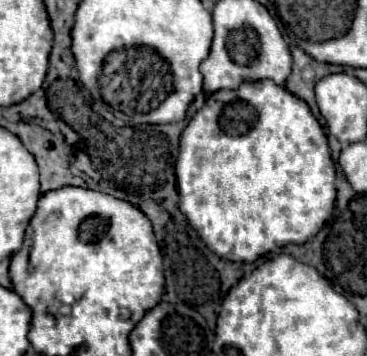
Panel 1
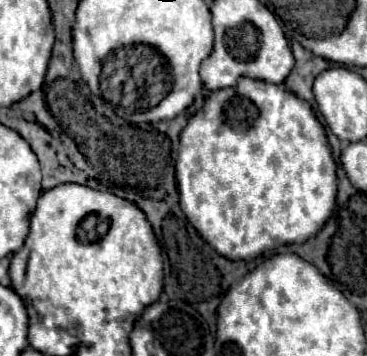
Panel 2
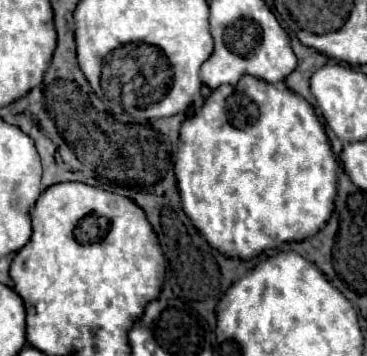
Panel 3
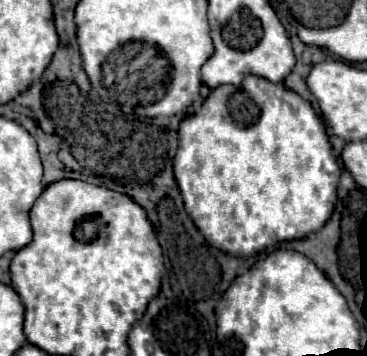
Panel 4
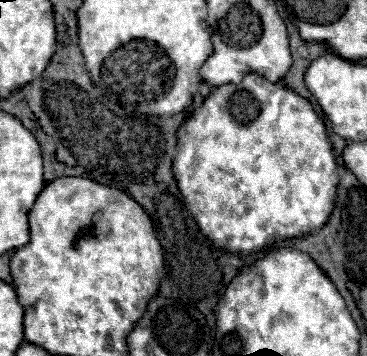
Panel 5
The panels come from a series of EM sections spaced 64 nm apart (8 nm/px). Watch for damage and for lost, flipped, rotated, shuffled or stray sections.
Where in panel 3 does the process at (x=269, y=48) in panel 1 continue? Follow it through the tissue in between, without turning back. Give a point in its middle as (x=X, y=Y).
(x=249, y=40)

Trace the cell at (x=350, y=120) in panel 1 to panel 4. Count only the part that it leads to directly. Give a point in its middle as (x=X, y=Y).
(x=347, y=97)

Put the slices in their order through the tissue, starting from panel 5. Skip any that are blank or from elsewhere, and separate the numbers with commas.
5, 4, 3, 2, 1

